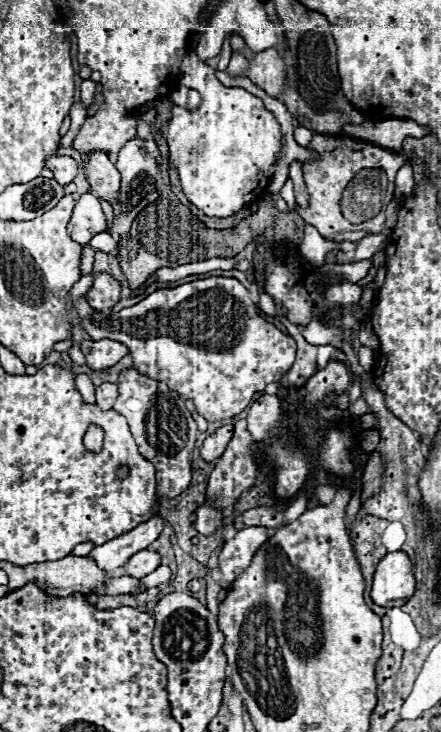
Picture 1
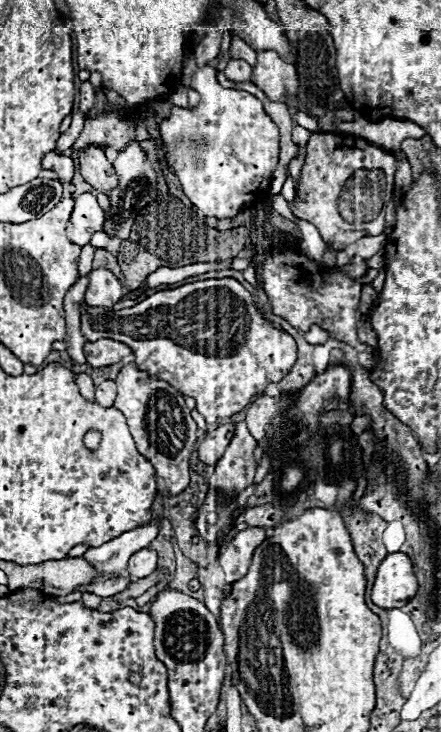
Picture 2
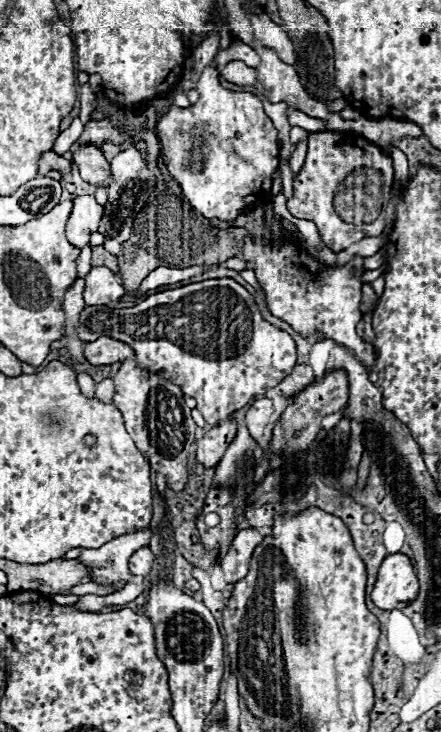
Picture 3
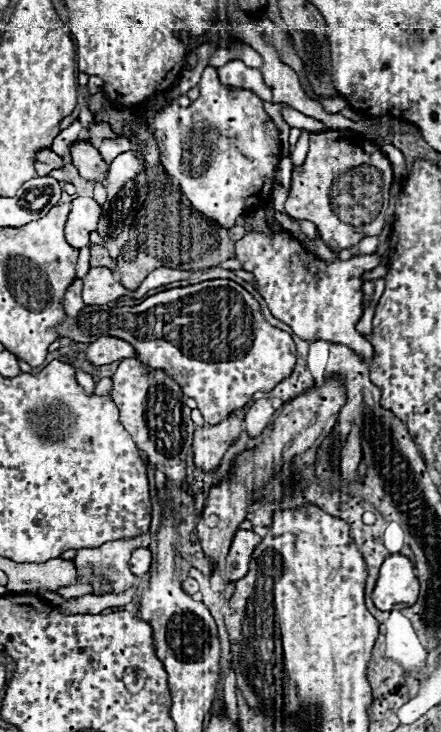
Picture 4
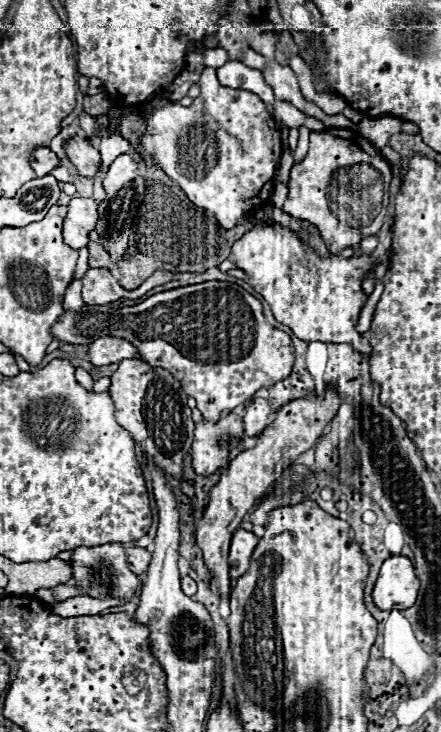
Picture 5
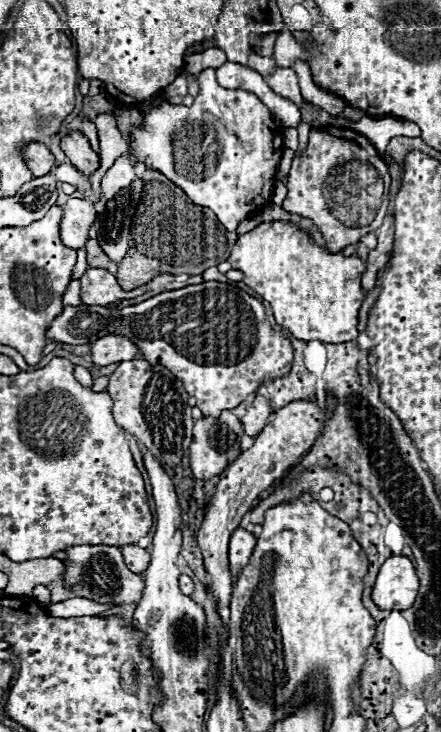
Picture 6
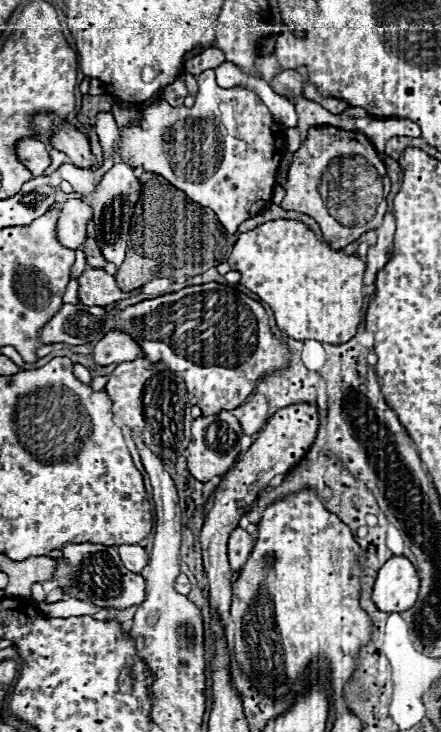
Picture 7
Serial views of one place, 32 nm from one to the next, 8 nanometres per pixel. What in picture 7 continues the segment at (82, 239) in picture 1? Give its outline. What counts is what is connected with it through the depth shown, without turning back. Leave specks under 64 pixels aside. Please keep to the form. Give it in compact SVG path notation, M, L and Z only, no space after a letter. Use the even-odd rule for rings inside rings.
M68 200L62 204L58 222L56 222L56 238L64 248L76 250L86 240L86 226L92 218L92 206L82 200Z

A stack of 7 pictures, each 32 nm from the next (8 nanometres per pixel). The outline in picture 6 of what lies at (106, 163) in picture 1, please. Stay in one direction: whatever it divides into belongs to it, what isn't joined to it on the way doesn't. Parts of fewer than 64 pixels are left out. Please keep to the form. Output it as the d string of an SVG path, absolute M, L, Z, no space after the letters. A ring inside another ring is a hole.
M74 130L70 134L64 134L60 138L60 150L66 152L66 156L70 158L70 162L80 172L86 172L86 174L96 172L96 168L98 168L98 156L90 148L88 138L84 134L80 134L78 130Z

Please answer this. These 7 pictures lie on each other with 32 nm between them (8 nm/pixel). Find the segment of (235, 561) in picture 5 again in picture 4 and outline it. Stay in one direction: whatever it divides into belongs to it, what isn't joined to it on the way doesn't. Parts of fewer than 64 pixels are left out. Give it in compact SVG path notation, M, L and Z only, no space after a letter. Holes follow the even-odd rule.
M238 530L234 534L230 554L226 558L226 578L230 582L240 580L242 576L246 576L252 552L254 552L256 544L260 544L260 540L262 538L258 534L254 534L252 530Z

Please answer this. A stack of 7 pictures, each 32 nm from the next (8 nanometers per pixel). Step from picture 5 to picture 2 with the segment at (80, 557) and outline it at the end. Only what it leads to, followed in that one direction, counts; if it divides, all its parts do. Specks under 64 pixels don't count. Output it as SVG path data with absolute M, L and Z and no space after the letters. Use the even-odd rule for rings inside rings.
M146 524L132 532L124 532L118 538L102 544L100 548L88 548L82 556L88 564L94 566L102 580L110 578L130 578L128 574L128 560L140 548L146 548L158 536L160 524Z

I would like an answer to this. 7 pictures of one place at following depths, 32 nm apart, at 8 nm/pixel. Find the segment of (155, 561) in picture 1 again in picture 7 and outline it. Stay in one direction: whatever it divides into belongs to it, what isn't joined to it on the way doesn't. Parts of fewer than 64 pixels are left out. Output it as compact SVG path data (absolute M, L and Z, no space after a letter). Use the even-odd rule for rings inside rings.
M118 544L118 546L114 546L114 548L118 550L124 566L126 566L130 572L136 572L136 574L142 572L142 568L144 568L146 562L148 562L148 554L146 554L146 550L144 550L142 546L138 546L138 544Z

